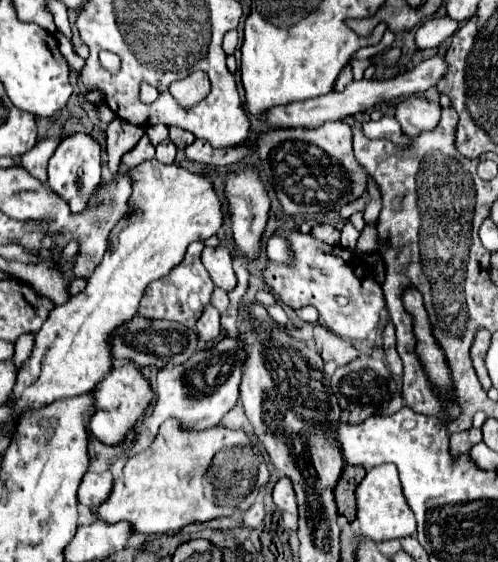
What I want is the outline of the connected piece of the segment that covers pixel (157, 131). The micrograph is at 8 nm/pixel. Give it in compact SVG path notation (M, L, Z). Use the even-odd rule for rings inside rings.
M158 124L158 126L148 126L148 128L146 128L146 132L148 132L150 142L152 142L154 146L158 146L162 140L166 140L166 138L168 138L168 128L166 128L166 126L162 126L162 124Z

